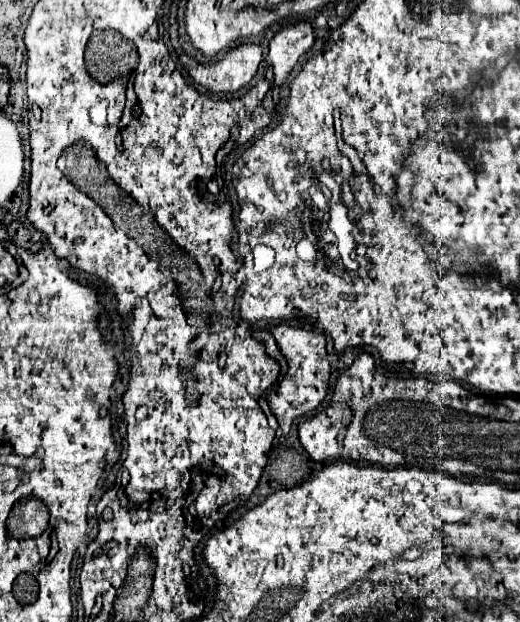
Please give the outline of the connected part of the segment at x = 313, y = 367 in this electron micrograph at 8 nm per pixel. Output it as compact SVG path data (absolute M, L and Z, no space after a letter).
M275 326L275 328L271 328L271 334L281 350L281 354L287 358L289 370L283 376L283 380L279 382L279 386L269 394L267 402L279 425L284 421L293 423L305 412L318 408L327 395L331 368L327 362L326 341L317 332L307 332L307 330L289 328L289 326Z

